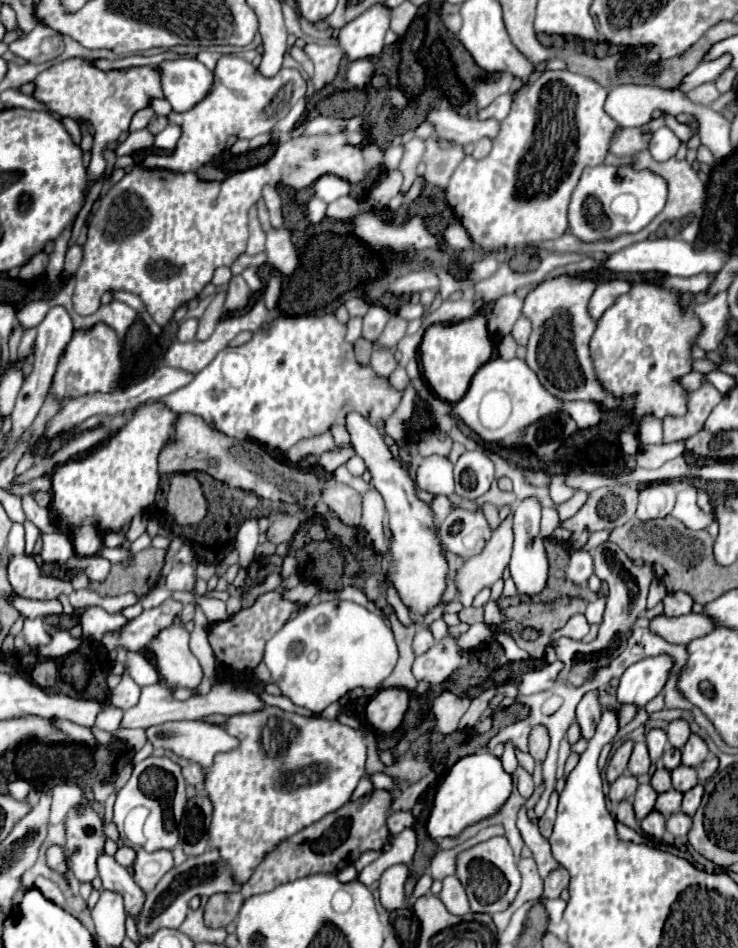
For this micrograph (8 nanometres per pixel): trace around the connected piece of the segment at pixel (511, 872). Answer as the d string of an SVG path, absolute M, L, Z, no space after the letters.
M494 837L486 843L478 843L476 847L464 851L458 857L456 877L464 885L470 899L470 909L474 913L494 915L498 911L504 911L516 899L516 893L520 889L518 865L506 837Z

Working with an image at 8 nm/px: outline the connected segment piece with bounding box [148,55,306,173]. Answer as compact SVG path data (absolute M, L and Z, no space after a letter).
M222 55L214 69L214 85L206 97L184 113L172 111L168 115L168 121L182 129L182 137L170 157L162 157L164 161L148 161L148 169L170 169L176 173L200 169L226 149L226 141L232 135L252 139L268 133L304 97L304 91L306 81L296 69L282 67L274 77L264 77L250 61L236 55Z

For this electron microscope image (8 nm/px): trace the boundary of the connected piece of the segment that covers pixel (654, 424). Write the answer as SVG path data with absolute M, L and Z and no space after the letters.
M644 417L638 437L642 443L662 443L662 421L654 417Z

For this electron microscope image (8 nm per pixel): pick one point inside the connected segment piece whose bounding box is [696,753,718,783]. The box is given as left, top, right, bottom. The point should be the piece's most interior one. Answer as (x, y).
(710, 765)

